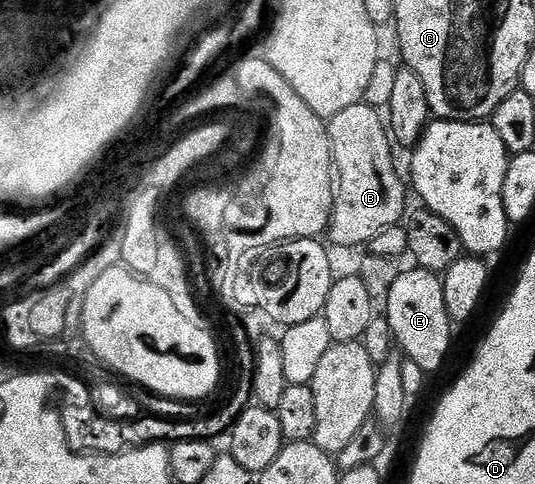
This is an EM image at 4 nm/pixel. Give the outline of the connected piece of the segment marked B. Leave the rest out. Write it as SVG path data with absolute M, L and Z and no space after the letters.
M363 102L340 110L340 114L328 120L330 157L334 160L336 173L334 212L330 215L328 237L335 249L370 245L380 230L402 224L408 212L406 188L394 165L392 137L383 117L381 120L378 116L381 116L379 109Z

